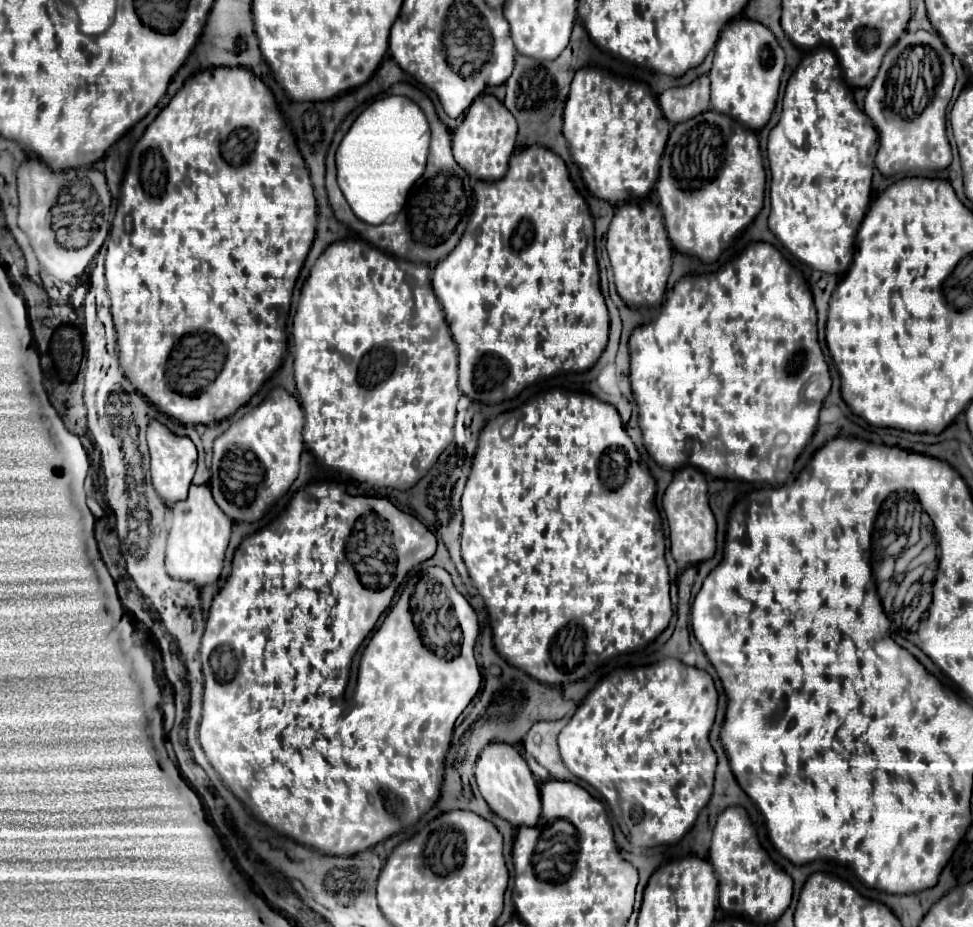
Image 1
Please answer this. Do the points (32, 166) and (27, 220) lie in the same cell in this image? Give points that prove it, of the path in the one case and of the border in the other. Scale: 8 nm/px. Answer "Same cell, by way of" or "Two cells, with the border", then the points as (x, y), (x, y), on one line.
Same cell, by way of (27, 192)

